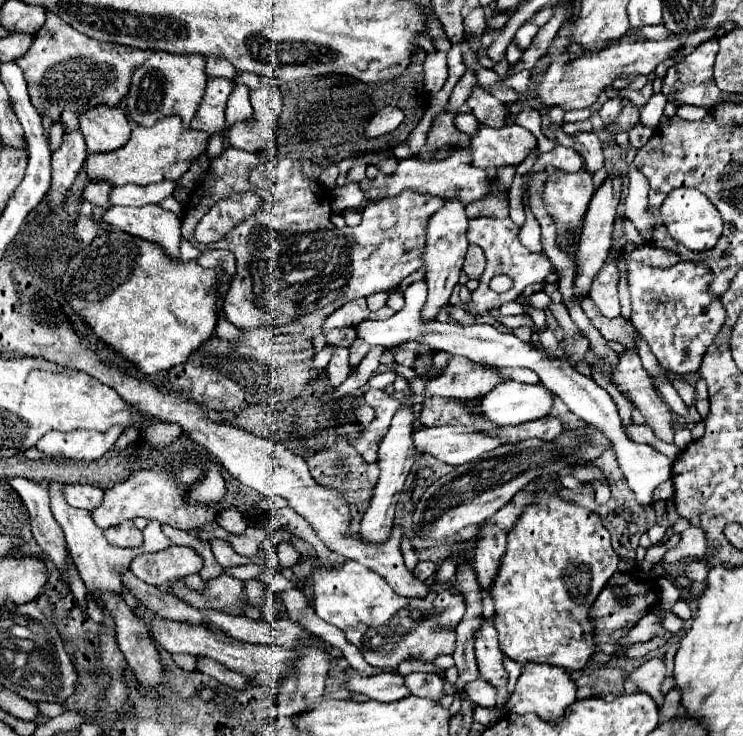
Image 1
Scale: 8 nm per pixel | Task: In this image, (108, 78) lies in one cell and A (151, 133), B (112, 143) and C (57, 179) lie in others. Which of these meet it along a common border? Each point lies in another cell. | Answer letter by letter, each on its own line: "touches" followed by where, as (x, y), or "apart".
A: apart
B: touches (93, 108)
C: touches (71, 131)

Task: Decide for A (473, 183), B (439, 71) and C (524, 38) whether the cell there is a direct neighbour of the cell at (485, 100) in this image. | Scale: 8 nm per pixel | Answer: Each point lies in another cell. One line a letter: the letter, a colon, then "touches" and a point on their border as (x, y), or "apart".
A: apart
B: apart
C: apart

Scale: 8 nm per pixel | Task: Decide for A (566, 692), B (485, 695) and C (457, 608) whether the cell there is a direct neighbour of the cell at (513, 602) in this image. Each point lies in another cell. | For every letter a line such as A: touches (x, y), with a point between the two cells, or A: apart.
A: touches (548, 664)
B: apart
C: apart

